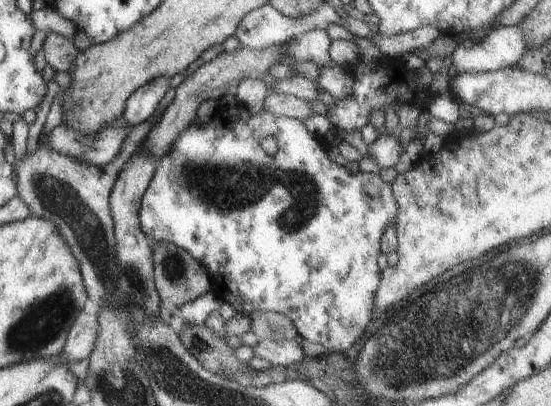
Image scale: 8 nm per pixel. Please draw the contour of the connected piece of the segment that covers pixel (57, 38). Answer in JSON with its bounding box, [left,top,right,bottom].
[41,32,79,72]

